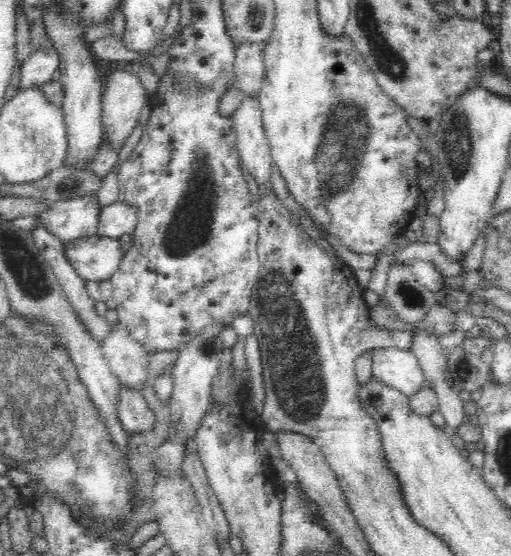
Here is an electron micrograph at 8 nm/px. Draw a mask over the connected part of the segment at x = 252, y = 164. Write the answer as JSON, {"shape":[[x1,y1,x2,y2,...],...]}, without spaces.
{"shape":[[245,95,239,107,230,116,244,169,254,177,260,190,269,190,272,188,270,172,273,157,265,135,259,98]]}

